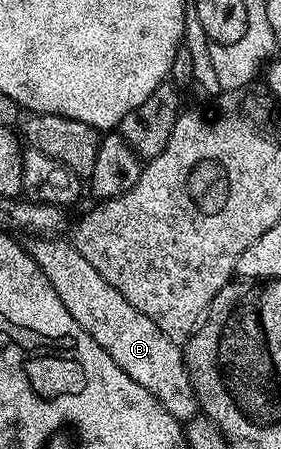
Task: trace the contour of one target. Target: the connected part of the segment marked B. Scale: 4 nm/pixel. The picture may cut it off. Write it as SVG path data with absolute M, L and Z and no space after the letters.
M33 237L26 249L38 268L46 272L46 280L54 284L58 300L66 304L66 312L70 312L70 316L74 316L74 320L78 320L78 324L82 324L82 328L86 328L86 332L98 340L100 347L114 360L114 364L118 364L118 368L122 368L122 372L126 372L126 376L130 376L130 380L142 384L150 396L157 398L166 412L181 420L197 417L196 393L188 379L183 349L170 336L166 336L166 332L162 332L162 328L158 328L150 316L138 312L138 308L134 308L134 304L130 304L130 300L126 300L118 288L102 280L98 268L94 268L94 264L90 264L90 260L78 252L75 244L60 237Z

